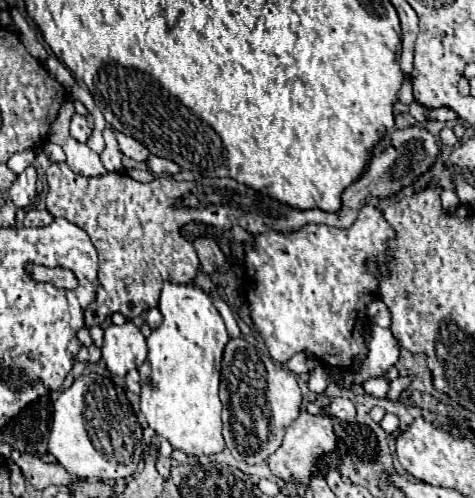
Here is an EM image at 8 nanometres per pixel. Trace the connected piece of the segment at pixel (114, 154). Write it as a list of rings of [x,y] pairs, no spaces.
[[[105,127],[103,129],[103,139],[107,143],[105,151],[101,153],[101,161],[105,165],[107,171],[117,171],[121,173],[123,171],[123,163],[121,163],[121,151],[119,151],[119,145],[117,145],[117,139],[113,137],[113,129],[111,127]]]

